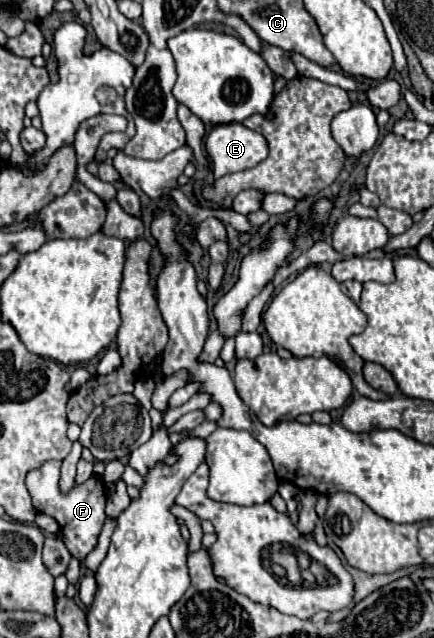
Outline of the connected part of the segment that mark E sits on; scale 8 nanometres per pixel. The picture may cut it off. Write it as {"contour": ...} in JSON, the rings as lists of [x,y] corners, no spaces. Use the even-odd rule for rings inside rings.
{"contour":[[[239,122],[213,126],[207,134],[205,148],[211,158],[215,178],[253,168],[269,156],[267,140]]]}

